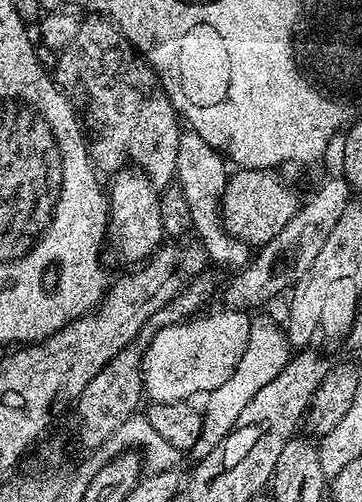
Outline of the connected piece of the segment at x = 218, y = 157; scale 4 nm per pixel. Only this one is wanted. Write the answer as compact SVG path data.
M181 130L178 141L176 179L182 193L185 194L187 204L190 205L190 217L194 224L194 231L200 234L197 235L199 242L203 243L214 263L220 267L241 269L250 262L250 248L247 243L230 238L220 218L220 199L228 184L229 174L230 167L225 156L214 150L206 141L202 141L202 137L198 137L196 131Z

